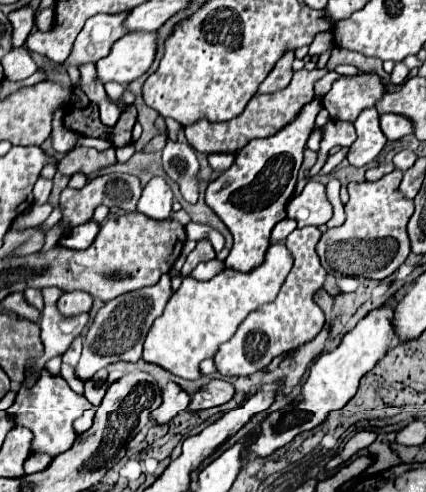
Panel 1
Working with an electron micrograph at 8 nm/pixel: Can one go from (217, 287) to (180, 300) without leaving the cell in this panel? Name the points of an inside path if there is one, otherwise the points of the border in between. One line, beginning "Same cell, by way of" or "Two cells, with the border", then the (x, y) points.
Same cell, by way of (198, 298)

